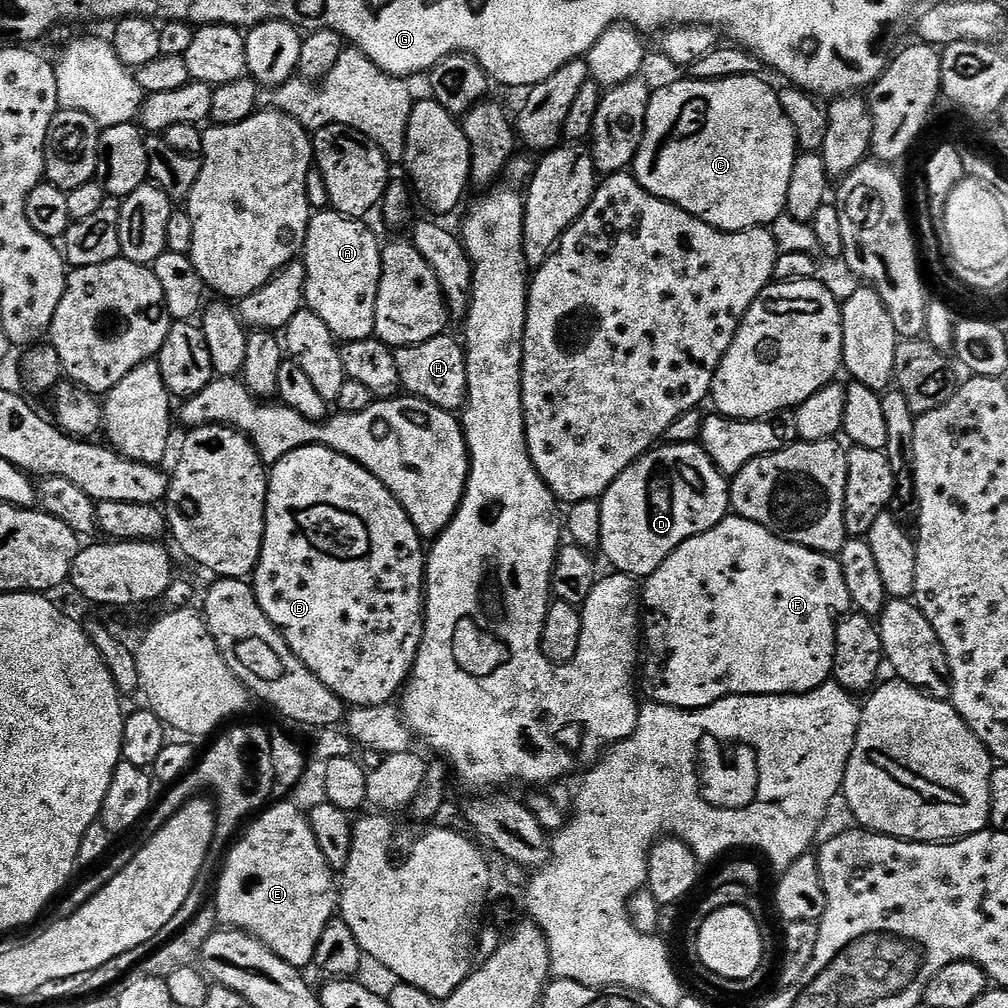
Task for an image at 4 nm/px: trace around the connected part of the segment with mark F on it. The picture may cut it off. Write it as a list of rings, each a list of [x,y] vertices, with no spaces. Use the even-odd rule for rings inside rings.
[[[735,514],[725,516],[722,522],[718,522],[718,526],[714,526],[710,530],[706,530],[702,534],[698,534],[694,538],[690,538],[686,542],[682,542],[682,546],[678,546],[670,554],[670,558],[666,558],[666,562],[662,562],[662,566],[658,566],[658,570],[654,570],[654,574],[646,577],[642,584],[642,659],[638,664],[638,676],[642,681],[644,679],[644,688],[642,684],[642,692],[644,692],[649,701],[658,704],[669,704],[675,708],[705,708],[714,702],[718,702],[727,696],[790,696],[802,692],[812,692],[818,686],[829,683],[832,680],[832,667],[834,666],[834,650],[836,649],[836,625],[838,621],[852,608],[852,599],[850,598],[850,590],[846,590],[846,578],[842,578],[842,566],[839,559],[835,555],[827,552],[815,552],[806,546],[798,546],[794,542],[782,539],[781,536],[775,536],[770,530],[766,530],[766,526],[758,526],[758,522],[750,522],[746,518]]]

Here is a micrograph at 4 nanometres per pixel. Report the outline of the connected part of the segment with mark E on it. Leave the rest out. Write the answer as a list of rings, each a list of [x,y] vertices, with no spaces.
[[[276,802],[265,807],[247,825],[243,835],[229,847],[214,884],[214,916],[221,925],[239,928],[258,938],[258,942],[278,954],[282,962],[290,962],[290,966],[304,970],[312,964],[322,930],[326,930],[328,923],[337,915],[338,880],[322,850],[318,850],[318,842],[307,815],[303,811],[300,813],[290,803]]]

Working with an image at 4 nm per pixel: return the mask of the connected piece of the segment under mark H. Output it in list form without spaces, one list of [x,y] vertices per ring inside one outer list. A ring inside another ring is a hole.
[[[435,336],[409,348],[397,348],[395,353],[403,391],[409,396],[417,396],[442,410],[456,414],[463,409],[464,401],[468,398],[468,383],[461,341],[451,340],[450,336]]]

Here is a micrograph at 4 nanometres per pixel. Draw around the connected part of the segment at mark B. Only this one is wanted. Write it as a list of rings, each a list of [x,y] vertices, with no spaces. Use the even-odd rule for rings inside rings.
[[[321,444],[302,446],[286,454],[268,472],[268,497],[266,498],[266,526],[264,541],[260,551],[260,561],[256,564],[254,587],[258,606],[270,618],[270,622],[286,638],[286,646],[298,654],[308,671],[314,673],[345,705],[374,707],[391,704],[401,695],[402,689],[412,674],[412,667],[424,636],[424,602],[426,599],[426,548],[420,545],[422,538],[410,522],[406,510],[394,498],[394,494],[381,480],[374,478],[358,462],[346,458]]]

